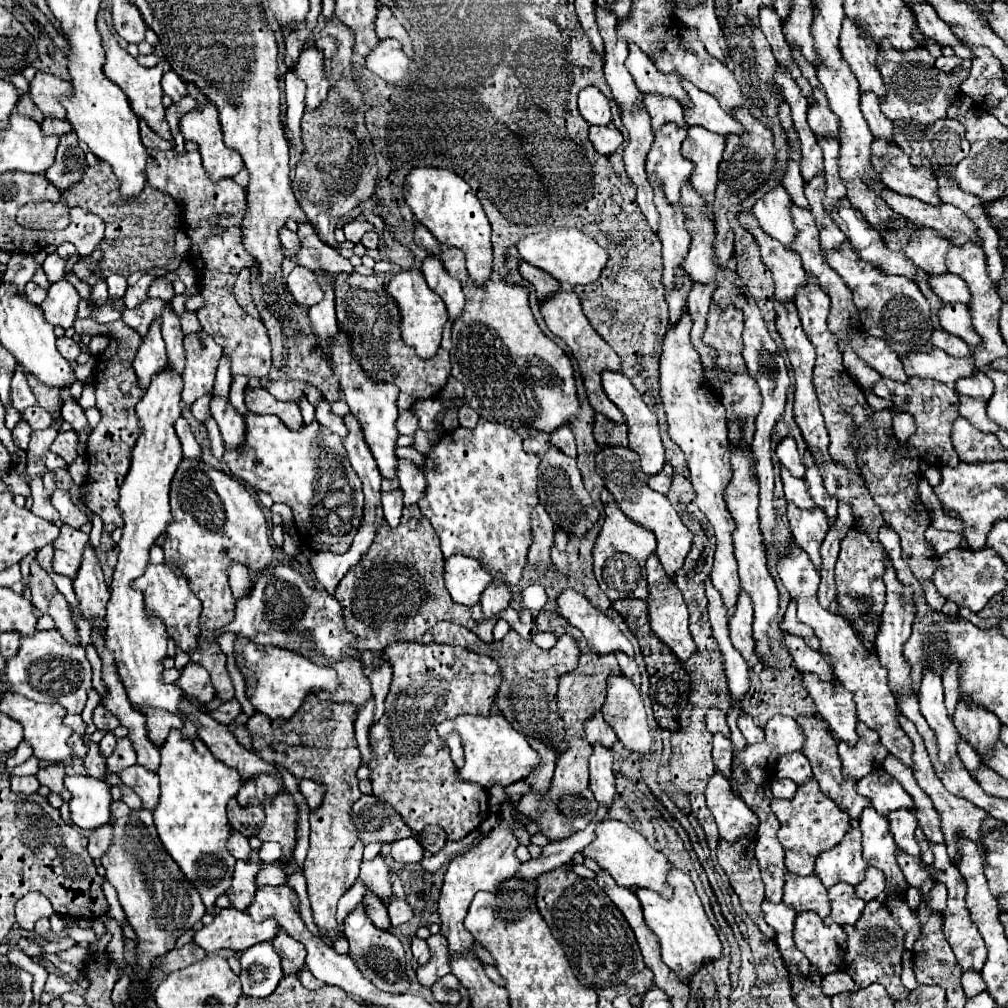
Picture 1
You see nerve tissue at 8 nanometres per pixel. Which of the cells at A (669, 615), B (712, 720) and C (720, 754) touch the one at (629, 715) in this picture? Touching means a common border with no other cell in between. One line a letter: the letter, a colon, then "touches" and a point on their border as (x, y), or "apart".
A: apart
B: apart
C: apart

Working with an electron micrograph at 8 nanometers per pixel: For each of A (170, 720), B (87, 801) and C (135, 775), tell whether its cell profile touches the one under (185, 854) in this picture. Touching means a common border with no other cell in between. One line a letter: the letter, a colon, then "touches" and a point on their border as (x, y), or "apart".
A: touches (166, 736)
B: apart
C: touches (159, 790)

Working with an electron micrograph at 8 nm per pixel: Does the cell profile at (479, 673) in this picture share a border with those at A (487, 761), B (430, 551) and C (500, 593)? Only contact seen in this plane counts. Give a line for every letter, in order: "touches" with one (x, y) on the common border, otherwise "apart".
A: touches (455, 717)
B: touches (398, 640)
C: apart

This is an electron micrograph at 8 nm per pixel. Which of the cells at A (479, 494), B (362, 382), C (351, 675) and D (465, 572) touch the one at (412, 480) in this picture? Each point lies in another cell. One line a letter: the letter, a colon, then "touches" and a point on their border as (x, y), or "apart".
A: touches (425, 482)
B: touches (397, 468)
C: apart
D: apart

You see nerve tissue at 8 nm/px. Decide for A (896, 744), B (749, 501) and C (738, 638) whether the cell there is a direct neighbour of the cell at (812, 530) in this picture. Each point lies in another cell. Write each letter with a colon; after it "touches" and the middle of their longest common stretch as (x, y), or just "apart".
A: touches (808, 557)
B: apart
C: apart

